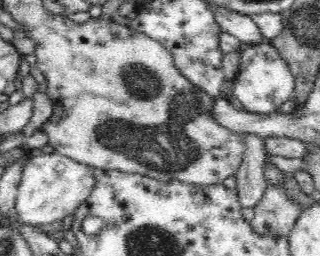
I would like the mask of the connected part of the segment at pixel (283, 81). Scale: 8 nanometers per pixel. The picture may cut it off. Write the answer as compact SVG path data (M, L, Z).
M269 43L243 47L239 73L233 79L233 95L240 100L244 110L257 114L269 114L278 110L284 103L293 98L296 79L288 63L280 53Z

